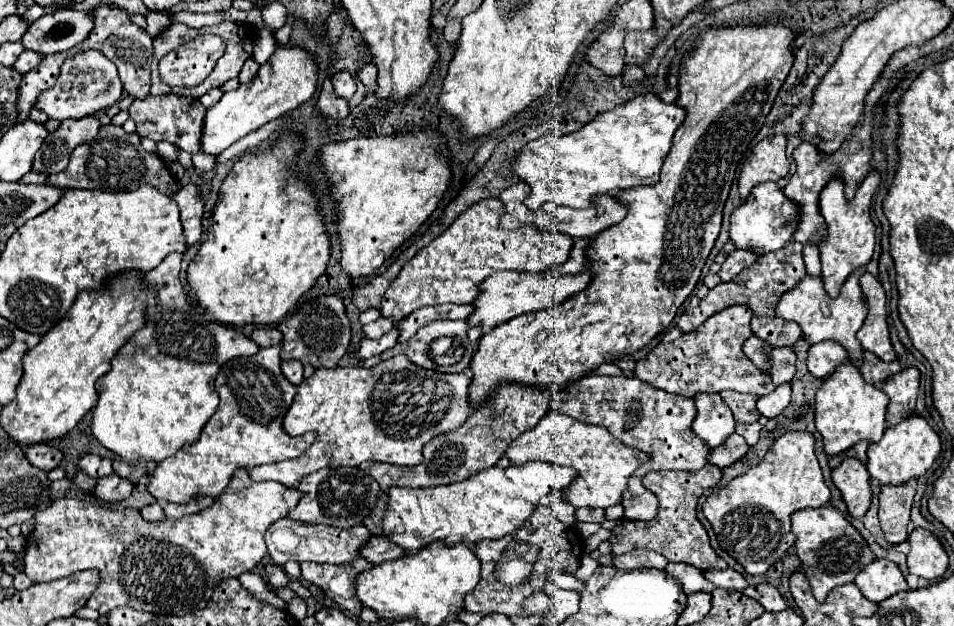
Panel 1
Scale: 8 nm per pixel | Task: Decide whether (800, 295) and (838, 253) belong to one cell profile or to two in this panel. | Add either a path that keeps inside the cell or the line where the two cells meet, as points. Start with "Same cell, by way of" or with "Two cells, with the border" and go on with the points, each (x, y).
Two cells, with the border (820, 276), (823, 279), (825, 290), (833, 298), (836, 298), (839, 295), (841, 286), (850, 278), (850, 275), (858, 267), (864, 267)

